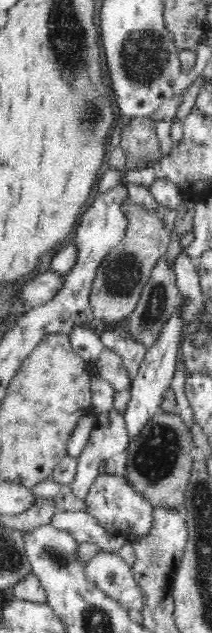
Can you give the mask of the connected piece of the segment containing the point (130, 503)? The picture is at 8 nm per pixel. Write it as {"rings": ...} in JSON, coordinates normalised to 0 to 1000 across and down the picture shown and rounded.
{"rings":[[[462,749],[443,768],[429,769],[429,776],[420,776],[410,788],[396,793],[406,807],[458,820],[467,831],[481,831],[486,823],[495,823],[495,814],[533,814],[542,826],[552,826],[552,820],[580,823],[580,826],[599,826],[599,839],[618,839],[618,845],[656,848],[656,855],[708,850],[726,828],[717,812],[726,799],[660,777],[642,777],[618,771],[590,761],[590,755],[552,752],[552,749]]]}

